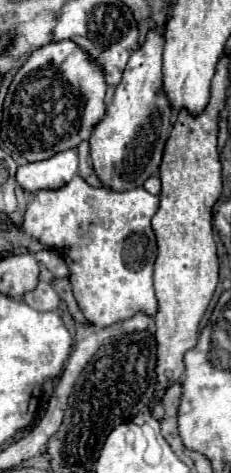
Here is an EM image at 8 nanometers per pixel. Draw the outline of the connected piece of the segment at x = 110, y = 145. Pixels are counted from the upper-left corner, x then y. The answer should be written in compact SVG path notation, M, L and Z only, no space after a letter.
M163 28L149 32L145 44L137 52L131 54L131 60L127 62L127 68L123 72L123 80L115 88L113 102L111 102L105 118L95 126L91 140L89 140L91 142L91 160L93 160L93 168L95 168L97 178L101 180L101 184L105 188L111 188L115 192L125 192L125 190L133 190L137 186L143 186L143 182L159 168L165 142L171 134L173 110L167 104L167 98L163 94L159 94L161 78L163 78L161 52L163 52Z

